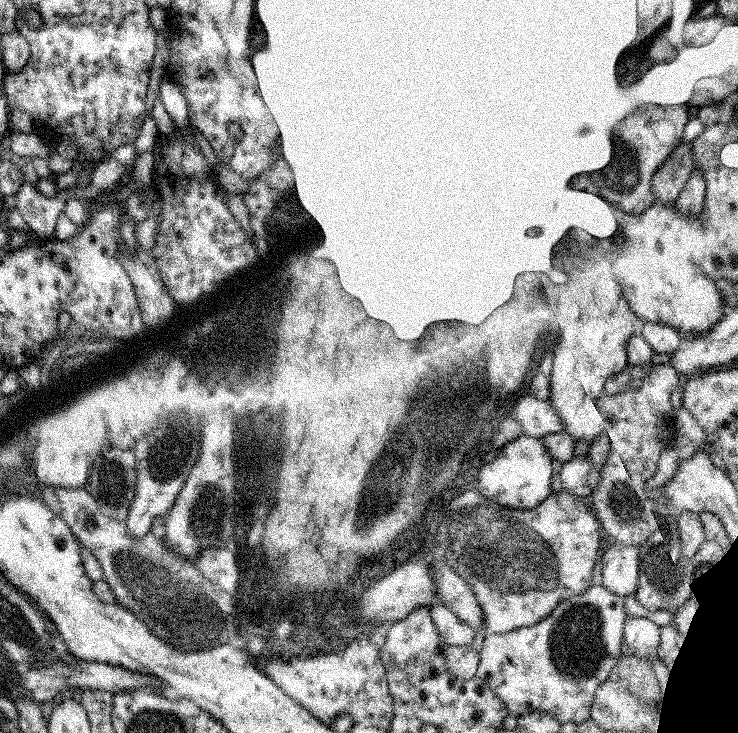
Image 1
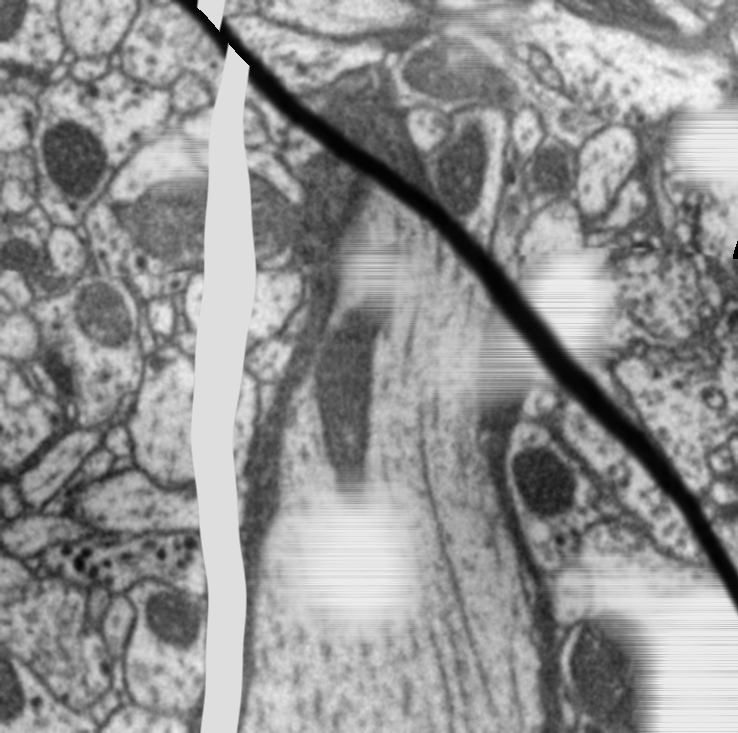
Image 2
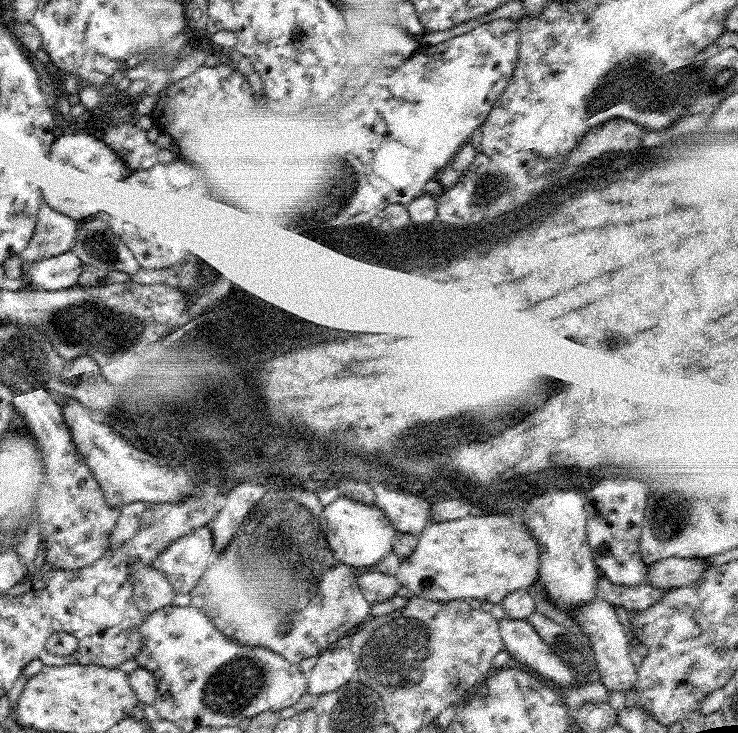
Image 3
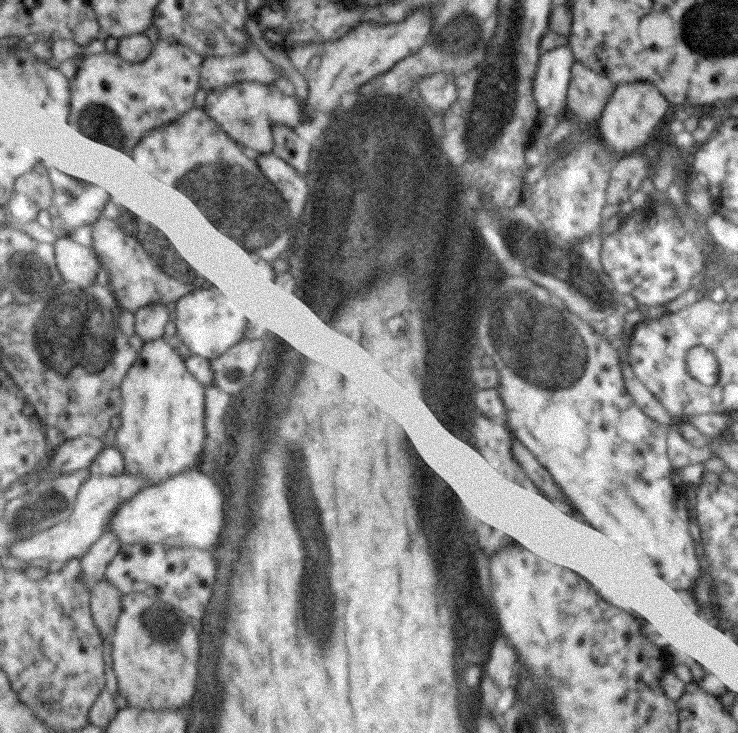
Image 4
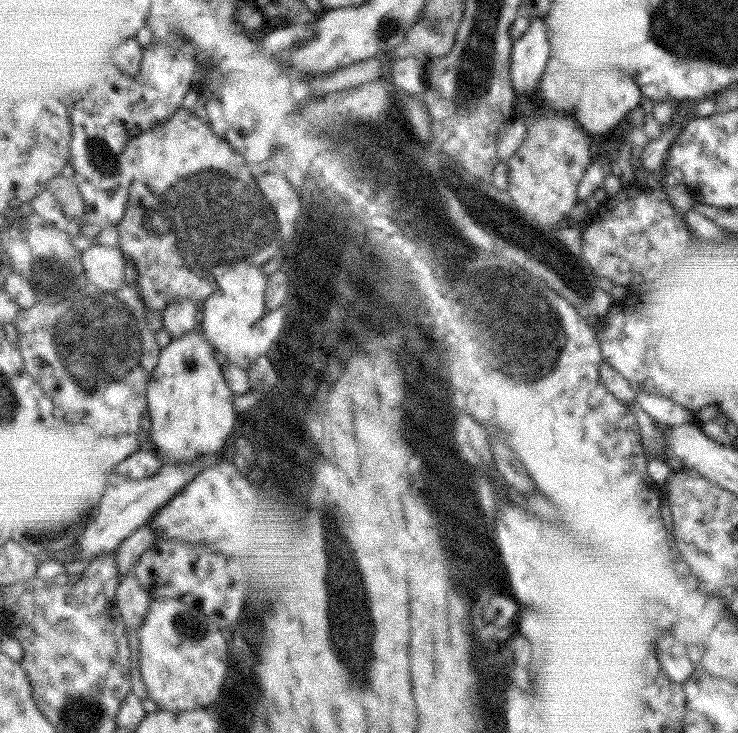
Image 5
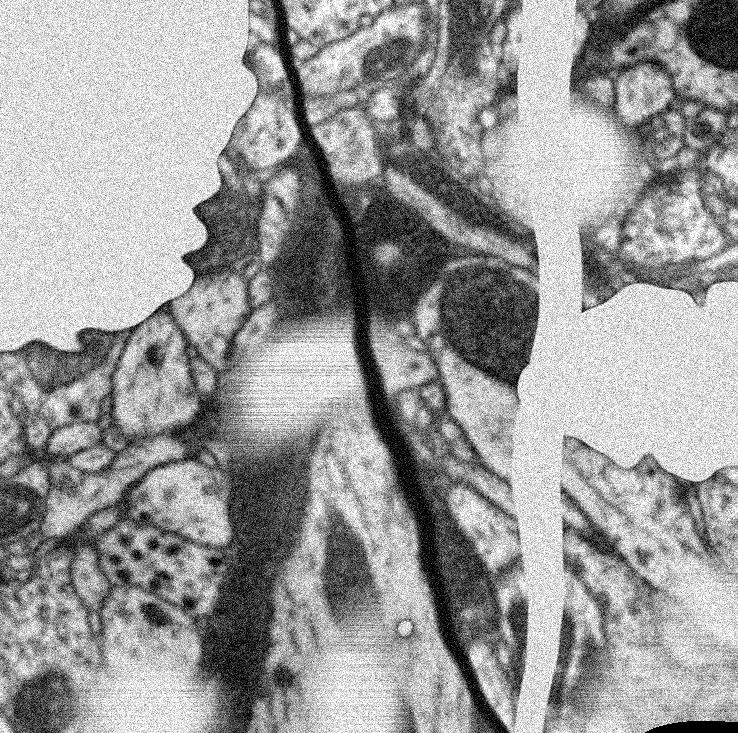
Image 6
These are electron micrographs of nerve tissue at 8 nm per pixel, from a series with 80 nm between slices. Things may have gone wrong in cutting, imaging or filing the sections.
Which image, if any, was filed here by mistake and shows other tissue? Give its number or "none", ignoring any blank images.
none

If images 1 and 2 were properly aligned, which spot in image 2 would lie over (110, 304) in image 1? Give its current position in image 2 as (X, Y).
(669, 400)

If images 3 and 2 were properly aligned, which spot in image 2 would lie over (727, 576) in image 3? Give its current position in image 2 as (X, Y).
(99, 658)

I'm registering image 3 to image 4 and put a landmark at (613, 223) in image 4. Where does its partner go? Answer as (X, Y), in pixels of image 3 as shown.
(177, 154)

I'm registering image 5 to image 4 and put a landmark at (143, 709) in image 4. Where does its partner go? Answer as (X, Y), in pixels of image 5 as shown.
(168, 716)

